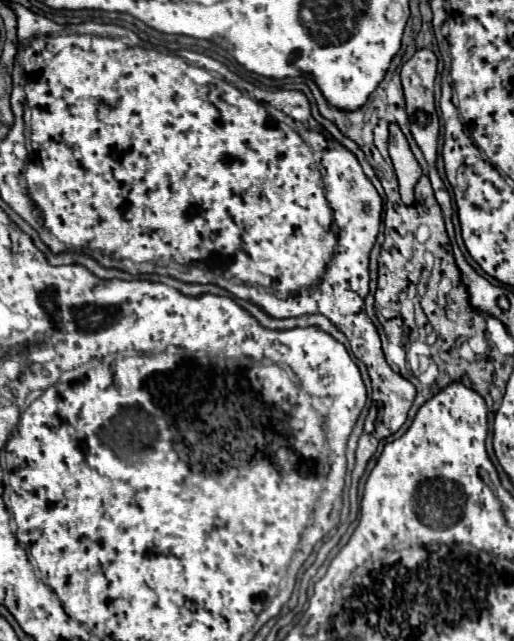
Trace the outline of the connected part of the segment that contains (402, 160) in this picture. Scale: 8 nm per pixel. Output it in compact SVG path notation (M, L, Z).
M390 124L390 158L394 162L394 170L400 184L400 196L404 204L414 202L414 186L420 178L420 164L416 162L406 136L402 134L398 124Z

